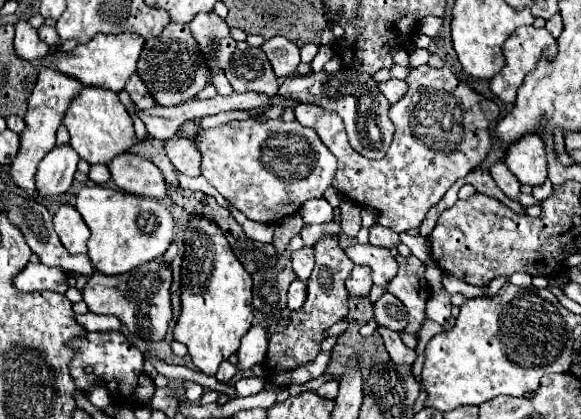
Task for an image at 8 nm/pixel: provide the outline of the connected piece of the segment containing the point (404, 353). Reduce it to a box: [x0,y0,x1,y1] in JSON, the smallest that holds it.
[378,325,416,365]

